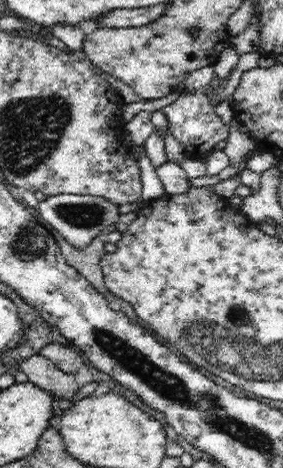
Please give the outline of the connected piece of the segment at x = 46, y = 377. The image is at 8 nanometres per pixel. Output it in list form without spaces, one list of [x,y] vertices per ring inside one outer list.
[[[34,354],[25,359],[21,362],[19,369],[37,387],[53,392],[62,400],[71,400],[79,389],[73,375],[63,372],[57,365],[40,354]]]

